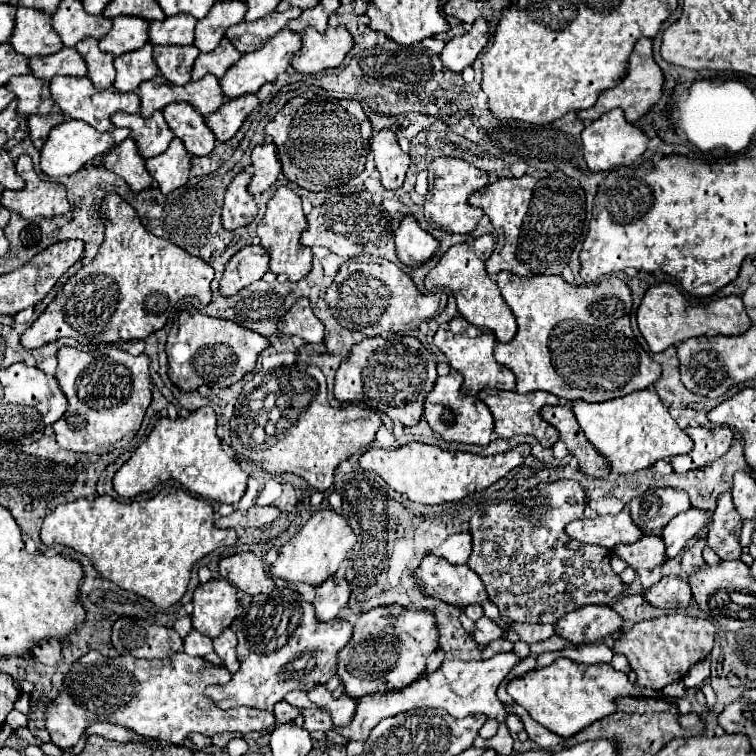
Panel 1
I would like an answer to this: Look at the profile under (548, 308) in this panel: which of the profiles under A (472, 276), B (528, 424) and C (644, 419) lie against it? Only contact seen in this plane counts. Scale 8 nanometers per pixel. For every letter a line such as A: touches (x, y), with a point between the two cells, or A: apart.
A: touches (510, 310)
B: touches (537, 390)
C: touches (612, 398)

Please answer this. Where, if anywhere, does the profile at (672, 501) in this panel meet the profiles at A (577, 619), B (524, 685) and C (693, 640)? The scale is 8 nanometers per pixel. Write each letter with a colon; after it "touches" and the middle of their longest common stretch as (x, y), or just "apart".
A: apart
B: apart
C: apart

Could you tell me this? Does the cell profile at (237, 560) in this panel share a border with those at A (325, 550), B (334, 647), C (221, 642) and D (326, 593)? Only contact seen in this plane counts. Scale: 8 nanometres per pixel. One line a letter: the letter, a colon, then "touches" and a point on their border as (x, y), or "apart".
A: touches (269, 572)
B: touches (259, 594)
C: apart
D: apart

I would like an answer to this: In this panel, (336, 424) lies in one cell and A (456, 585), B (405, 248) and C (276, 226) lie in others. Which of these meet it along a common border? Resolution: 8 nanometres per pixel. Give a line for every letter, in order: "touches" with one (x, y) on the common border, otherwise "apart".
A: apart
B: apart
C: apart

